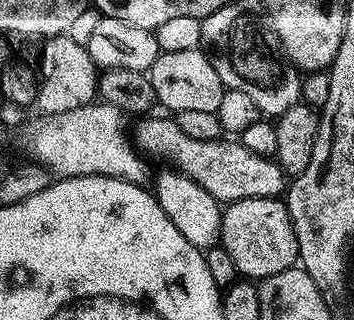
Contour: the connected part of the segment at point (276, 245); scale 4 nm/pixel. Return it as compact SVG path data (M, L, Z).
M272 196L229 201L222 209L220 247L232 254L232 262L246 278L280 274L299 263L298 243L288 210L281 199Z

